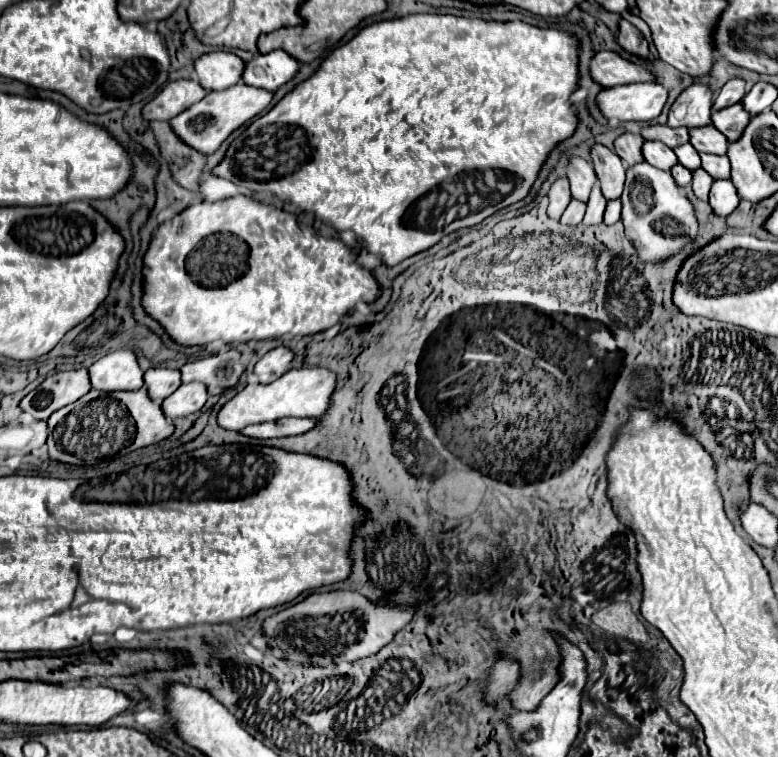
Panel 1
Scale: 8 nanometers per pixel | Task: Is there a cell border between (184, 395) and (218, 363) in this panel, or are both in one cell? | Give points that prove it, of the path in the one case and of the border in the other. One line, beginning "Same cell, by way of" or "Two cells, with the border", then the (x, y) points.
Two cells, with the border (182, 384), (202, 382), (203, 384), (207, 385), (208, 395)

